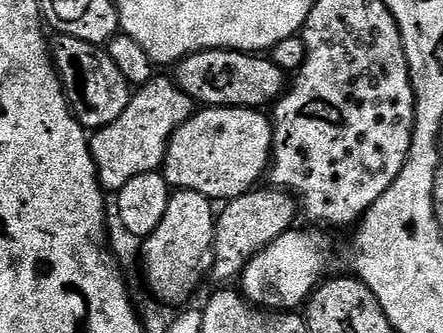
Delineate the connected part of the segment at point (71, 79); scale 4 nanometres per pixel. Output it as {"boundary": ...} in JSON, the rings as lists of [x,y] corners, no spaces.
{"boundary":[[[55,35],[49,46],[75,120],[91,133],[113,125],[113,121],[117,121],[117,117],[125,113],[133,94],[131,82],[121,74],[121,69],[117,69],[113,57],[109,57],[102,46],[89,41],[77,41],[77,37],[68,35]]]}

